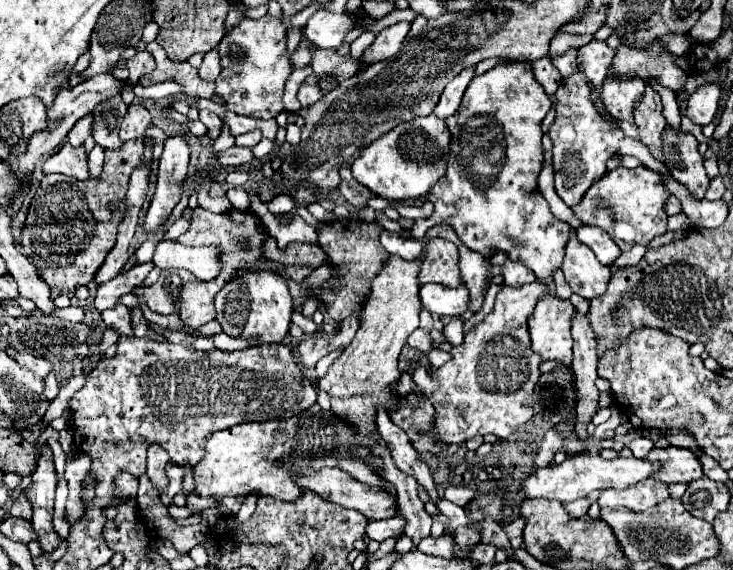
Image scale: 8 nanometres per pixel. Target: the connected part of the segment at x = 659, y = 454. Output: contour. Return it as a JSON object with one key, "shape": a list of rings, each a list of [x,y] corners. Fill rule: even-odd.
{"shape":[[[672,445],[666,449],[654,447],[644,459],[660,461],[660,469],[652,473],[652,477],[664,483],[692,483],[694,479],[702,477],[702,467],[698,463],[698,457],[690,449],[680,449]]]}

